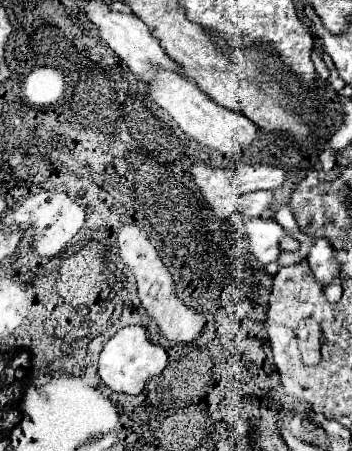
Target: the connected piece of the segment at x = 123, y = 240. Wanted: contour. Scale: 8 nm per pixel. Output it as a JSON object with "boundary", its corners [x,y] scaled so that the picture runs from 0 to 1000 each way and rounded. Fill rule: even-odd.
{"boundary":[[[349,499],[332,517],[332,534],[327,543],[338,548],[338,561],[349,570],[349,583],[372,596],[372,605],[389,619],[389,636],[395,636],[395,663],[401,676],[418,685],[423,703],[435,703],[457,729],[457,738],[480,752],[480,756],[548,756],[560,747],[571,747],[577,729],[588,725],[588,707],[577,694],[565,694],[548,681],[531,681],[503,645],[497,645],[497,623],[486,614],[486,605],[474,601],[463,574],[452,570],[446,548],[418,530],[418,517],[406,508],[395,508],[389,499]]]}

